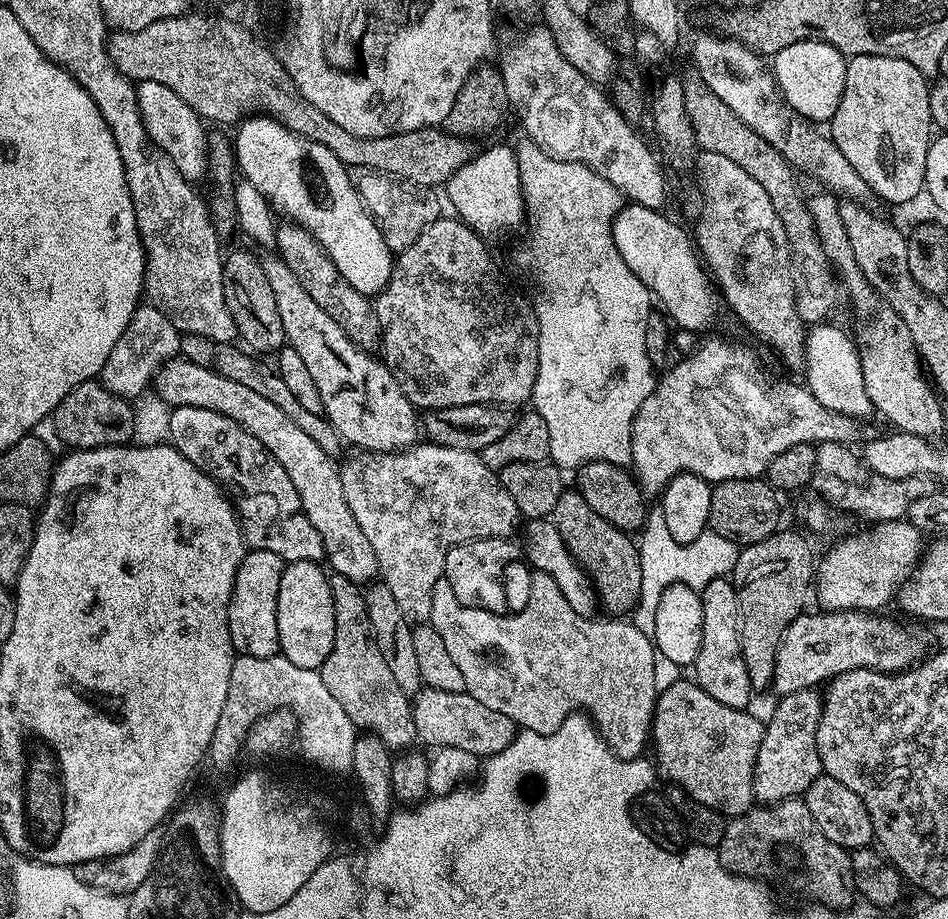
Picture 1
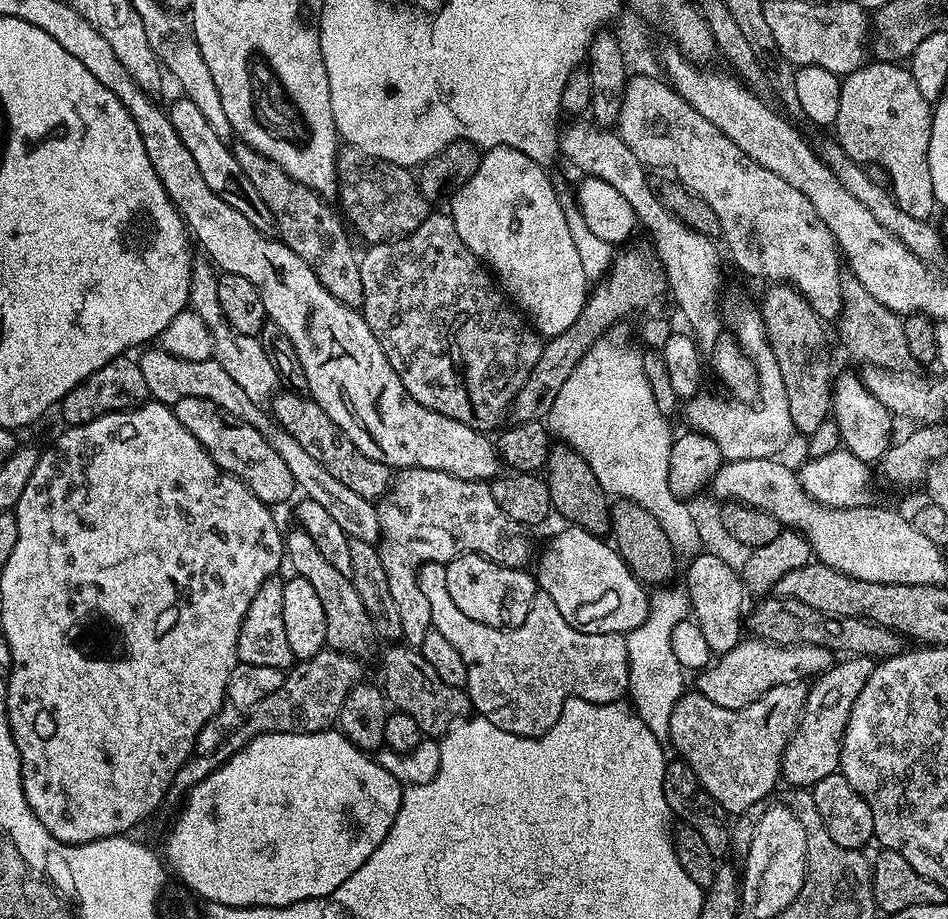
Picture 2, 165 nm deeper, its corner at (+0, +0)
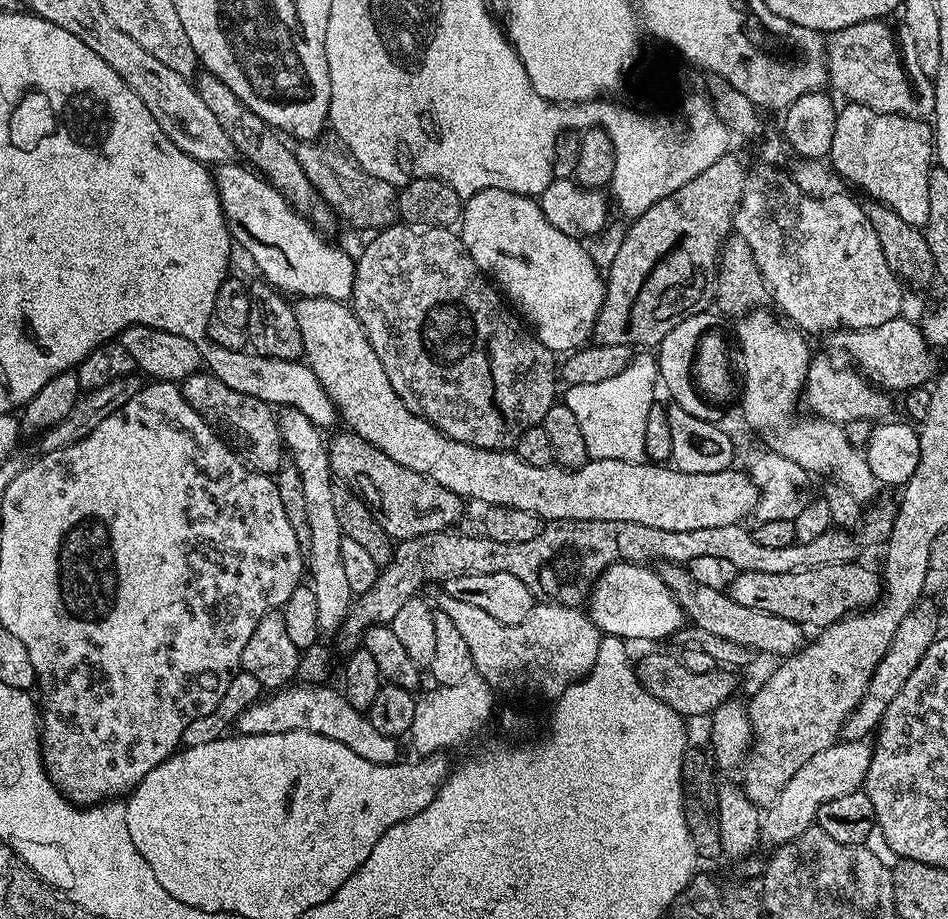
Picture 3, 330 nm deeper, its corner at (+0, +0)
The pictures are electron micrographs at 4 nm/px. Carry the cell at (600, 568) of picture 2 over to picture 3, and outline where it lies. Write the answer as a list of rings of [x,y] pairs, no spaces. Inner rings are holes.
[[[621,562],[611,564],[592,586],[586,601],[586,611],[598,625],[601,633],[631,640],[665,640],[671,638],[686,624],[684,611],[662,582],[659,571],[644,564]]]

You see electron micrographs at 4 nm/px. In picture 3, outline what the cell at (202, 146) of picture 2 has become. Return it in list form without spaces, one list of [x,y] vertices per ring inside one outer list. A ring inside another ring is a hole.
[[[240,162],[221,164],[215,169],[216,193],[220,195],[220,205],[228,220],[228,230],[237,245],[240,244],[252,255],[261,277],[273,288],[292,298],[330,298],[341,302],[351,301],[356,261],[340,248],[331,248],[325,237],[305,217],[301,216],[288,200],[263,175]]]

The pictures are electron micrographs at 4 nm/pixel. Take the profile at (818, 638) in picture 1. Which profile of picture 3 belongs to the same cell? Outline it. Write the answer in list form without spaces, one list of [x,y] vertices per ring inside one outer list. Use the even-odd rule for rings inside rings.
[[[648,652],[641,660],[635,661],[636,677],[642,686],[658,702],[670,706],[678,715],[691,718],[691,716],[711,717],[728,700],[737,695],[735,671],[725,670],[717,666],[712,672],[695,673],[688,670],[679,655],[671,656],[668,652]]]

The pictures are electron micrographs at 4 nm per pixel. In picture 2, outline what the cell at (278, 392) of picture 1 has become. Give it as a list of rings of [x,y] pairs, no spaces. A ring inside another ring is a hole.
[[[281,391],[270,401],[270,414],[276,423],[286,430],[286,434],[290,434],[290,438],[294,438],[294,442],[298,442],[298,446],[302,446],[306,454],[310,454],[310,458],[322,462],[322,466],[326,466],[326,470],[330,470],[330,474],[334,474],[338,482],[343,482],[348,489],[354,490],[354,494],[362,494],[362,498],[376,502],[388,493],[394,479],[393,469],[362,454],[362,450],[358,450],[358,446],[350,442],[348,435],[328,417],[326,410],[322,410],[322,406],[318,406],[318,402],[311,396]]]

